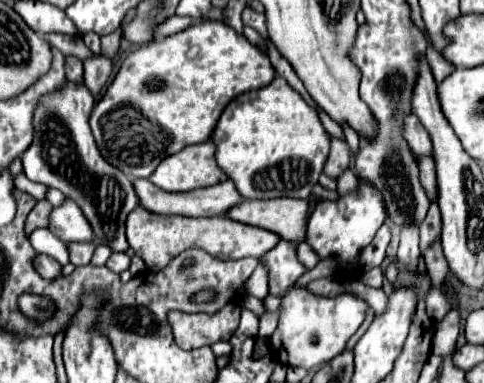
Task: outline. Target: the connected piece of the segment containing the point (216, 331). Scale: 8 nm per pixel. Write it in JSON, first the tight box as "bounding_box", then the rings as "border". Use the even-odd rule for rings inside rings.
{"bounding_box":[170,304,240,350],"border":[[[228,304],[222,312],[208,316],[208,314],[184,314],[184,312],[170,312],[170,324],[174,330],[174,338],[176,344],[192,350],[192,348],[202,348],[206,344],[214,344],[218,340],[230,340],[230,336],[236,332],[240,322],[240,304],[236,308],[236,304]]]}

